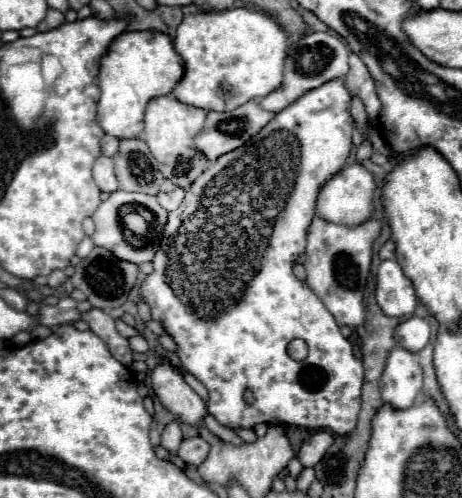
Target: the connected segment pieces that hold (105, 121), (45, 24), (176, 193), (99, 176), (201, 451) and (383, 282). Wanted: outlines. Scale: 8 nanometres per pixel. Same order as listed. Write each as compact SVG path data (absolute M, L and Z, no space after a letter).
M122 32L110 44L108 52L100 60L100 100L98 100L98 124L106 134L116 138L138 138L144 130L144 108L150 98L166 96L174 90L184 74L184 62L172 46L172 38L162 32Z
M48 10L48 14L46 14L46 18L36 26L36 30L38 32L46 32L46 30L54 30L54 28L58 28L60 24L64 22L64 14L60 12L60 10Z
M174 188L172 192L160 192L156 198L158 198L158 202L160 202L160 206L164 210L174 210L174 208L180 206L180 202L184 198L184 190L182 188Z
M100 156L94 164L94 180L102 192L118 190L118 180L114 174L114 160L110 156Z
M196 436L196 438L188 438L188 440L182 440L182 446L178 448L178 456L186 462L186 464L192 464L192 466L200 466L206 458L206 454L210 452L210 446L204 438Z
M384 260L378 268L376 300L388 316L410 316L418 306L412 280L402 272L396 260Z

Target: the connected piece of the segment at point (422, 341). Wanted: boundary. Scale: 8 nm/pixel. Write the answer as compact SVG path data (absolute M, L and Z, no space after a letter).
M412 316L404 322L400 322L394 330L394 340L398 346L402 346L410 352L420 352L430 340L428 320L420 318L420 316Z

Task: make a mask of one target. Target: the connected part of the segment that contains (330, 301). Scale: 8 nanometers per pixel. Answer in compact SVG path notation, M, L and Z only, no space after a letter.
M314 218L308 230L306 246L306 284L322 300L336 318L338 326L356 328L364 322L364 286L372 262L372 242L380 234L380 222L368 220L362 226L338 226L322 218Z

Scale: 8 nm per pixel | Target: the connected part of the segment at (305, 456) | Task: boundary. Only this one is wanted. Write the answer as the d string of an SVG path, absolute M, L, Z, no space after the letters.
M320 430L316 434L312 434L302 446L300 446L300 452L298 452L298 460L302 462L302 466L306 468L314 468L326 454L326 450L332 446L334 438L330 432L326 430Z

